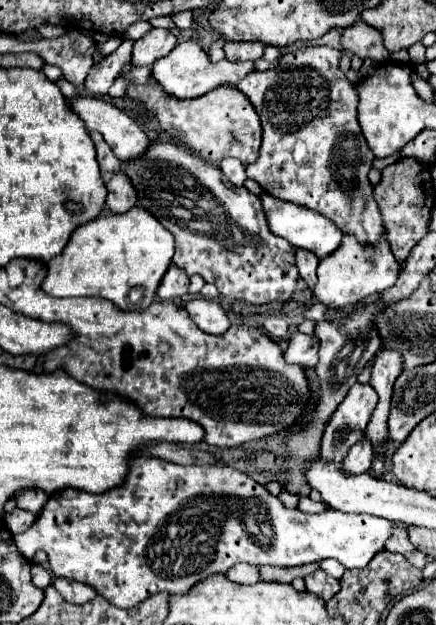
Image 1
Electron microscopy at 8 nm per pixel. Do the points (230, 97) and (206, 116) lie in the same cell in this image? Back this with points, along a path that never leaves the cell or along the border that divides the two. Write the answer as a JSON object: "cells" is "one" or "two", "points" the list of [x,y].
{"cells":"one","points":[[221,111]]}

